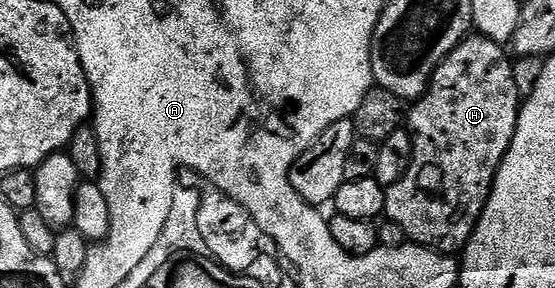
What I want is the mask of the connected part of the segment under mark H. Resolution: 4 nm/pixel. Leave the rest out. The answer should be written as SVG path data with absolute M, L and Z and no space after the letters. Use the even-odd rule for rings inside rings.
M465 37L440 67L436 67L424 96L409 106L408 128L414 148L412 167L408 167L400 183L387 188L384 214L385 220L395 221L402 228L407 242L435 249L438 253L458 255L478 226L500 163L516 135L518 110L524 100L523 94L518 94L518 77L510 62L511 54L506 52L503 46L487 37Z

